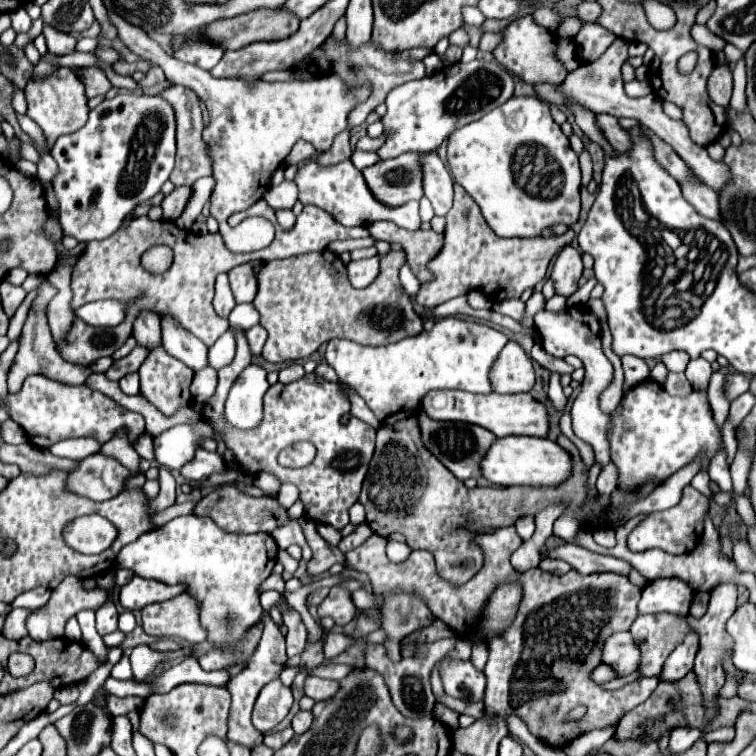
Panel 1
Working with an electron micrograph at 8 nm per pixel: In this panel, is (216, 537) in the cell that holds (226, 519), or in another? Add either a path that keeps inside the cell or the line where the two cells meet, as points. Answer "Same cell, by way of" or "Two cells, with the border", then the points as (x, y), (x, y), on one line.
Two cells, with the border (193, 513), (196, 516), (210, 517), (226, 532), (238, 534), (264, 532), (265, 534), (271, 534)

